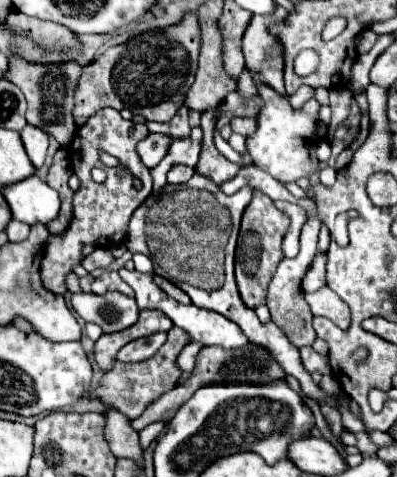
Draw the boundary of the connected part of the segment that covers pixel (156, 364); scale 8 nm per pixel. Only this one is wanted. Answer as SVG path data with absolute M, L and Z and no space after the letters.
M173 327L169 331L169 339L167 343L147 361L139 361L139 363L123 363L123 361L115 361L113 369L107 371L101 379L101 385L99 389L95 391L97 397L101 397L103 401L111 403L117 411L125 413L129 419L137 419L147 405L151 405L153 401L157 401L163 393L171 391L179 377L181 377L181 371L175 367L175 359L177 359L177 353L183 349L183 345L189 343L189 337L185 337L185 331L183 329L177 329Z

